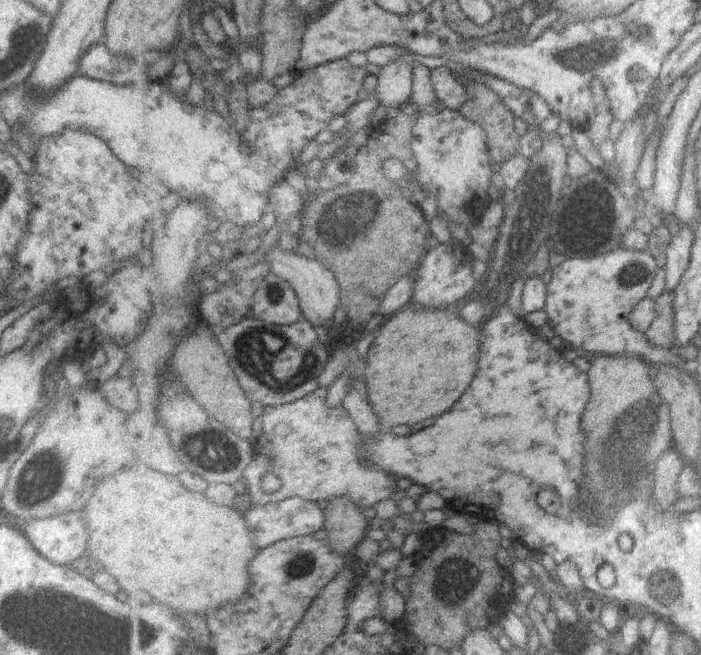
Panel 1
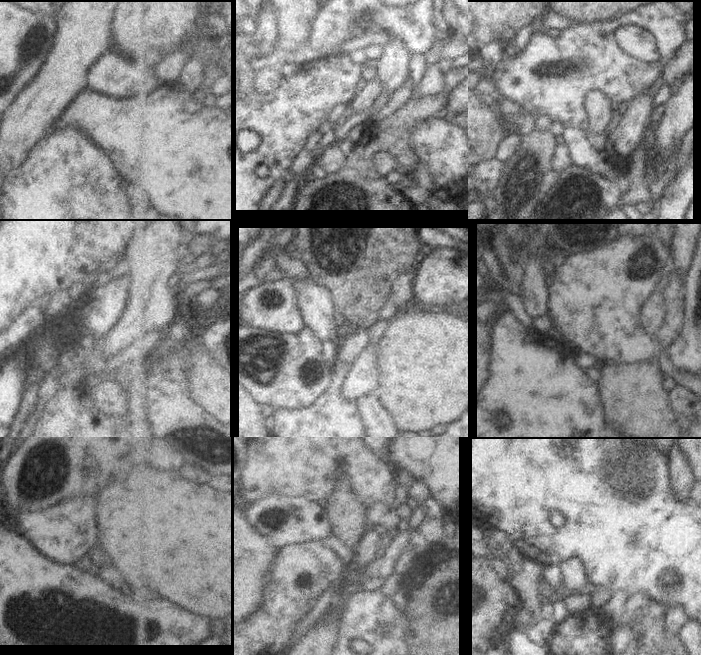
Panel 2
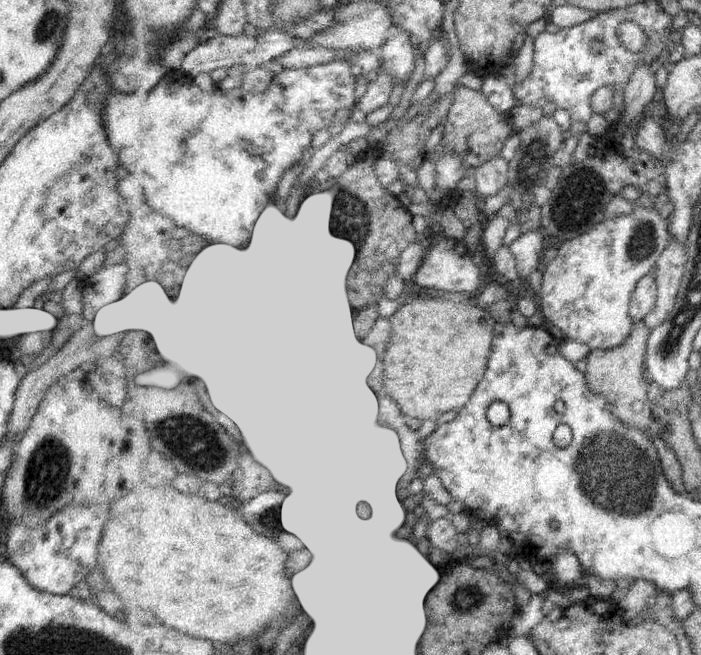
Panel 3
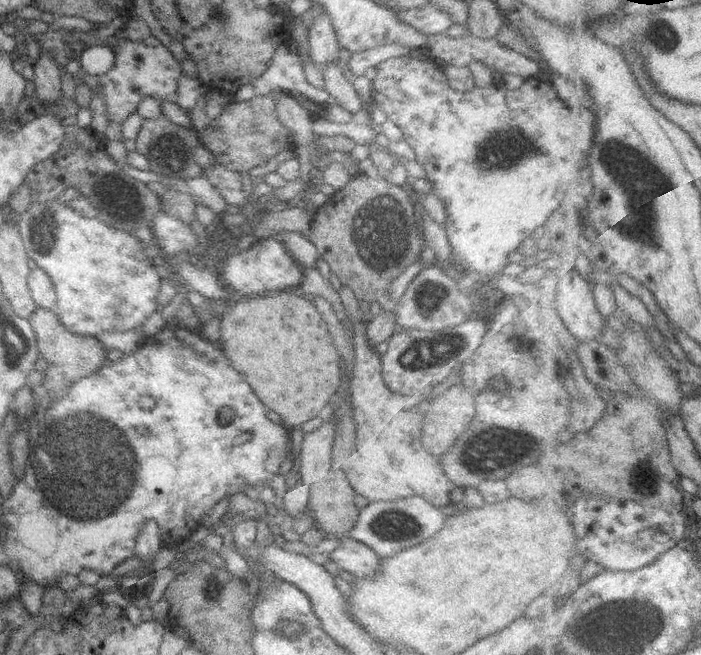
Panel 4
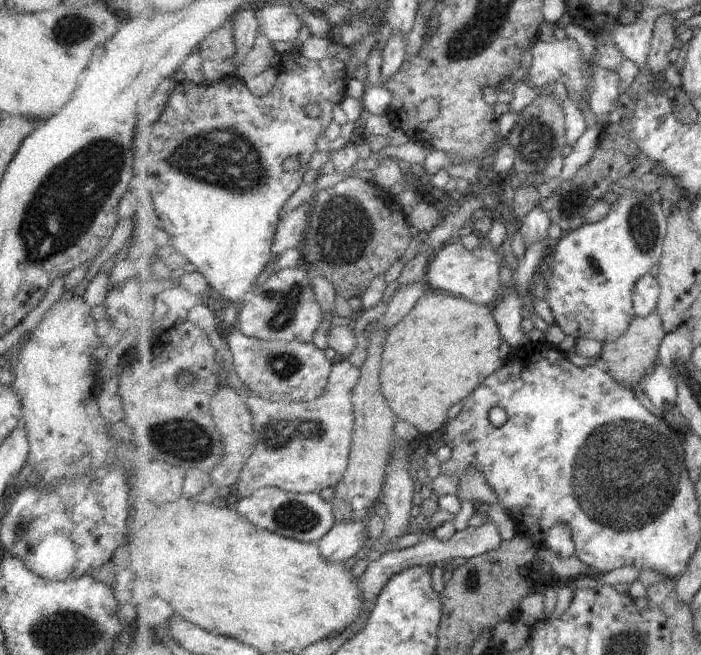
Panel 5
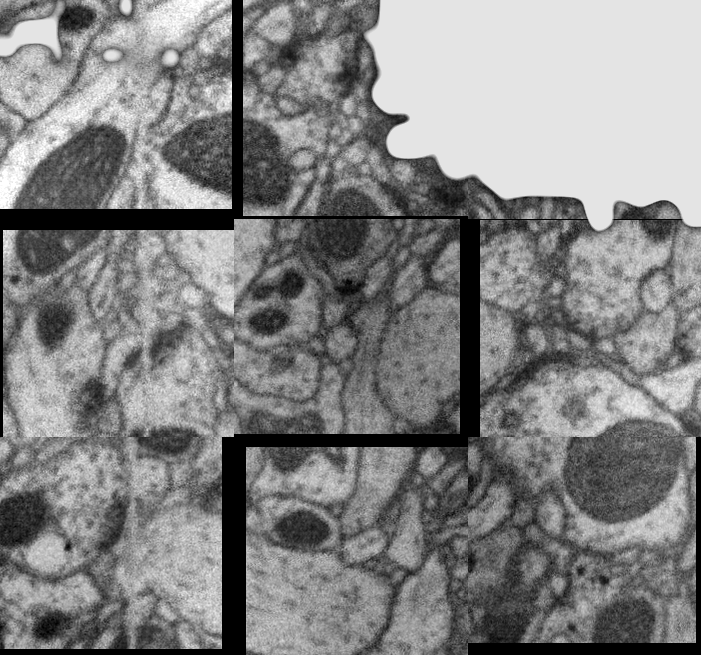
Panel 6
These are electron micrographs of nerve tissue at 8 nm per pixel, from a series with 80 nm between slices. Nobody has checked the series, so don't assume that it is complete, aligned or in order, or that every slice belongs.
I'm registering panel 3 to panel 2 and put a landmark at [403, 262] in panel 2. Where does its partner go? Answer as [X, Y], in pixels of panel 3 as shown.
[400, 252]

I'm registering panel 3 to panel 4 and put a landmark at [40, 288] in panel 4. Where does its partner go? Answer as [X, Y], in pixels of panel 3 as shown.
[646, 293]

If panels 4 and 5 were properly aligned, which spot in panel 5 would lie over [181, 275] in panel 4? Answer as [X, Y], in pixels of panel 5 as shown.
[524, 281]

